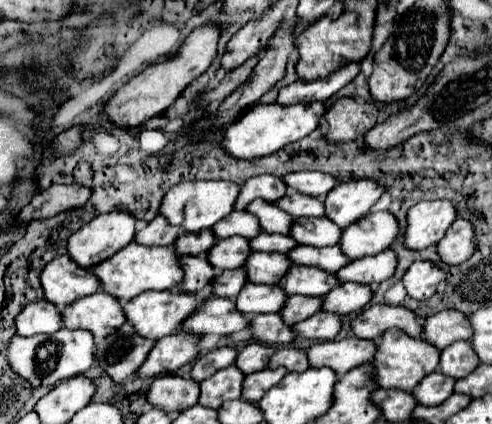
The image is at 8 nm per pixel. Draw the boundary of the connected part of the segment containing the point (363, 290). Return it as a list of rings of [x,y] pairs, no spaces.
[[[346,282],[346,284],[334,288],[332,292],[328,292],[324,296],[322,310],[336,312],[336,314],[344,316],[344,314],[358,312],[358,310],[366,308],[366,304],[372,300],[372,296],[374,296],[374,288],[372,286]]]

